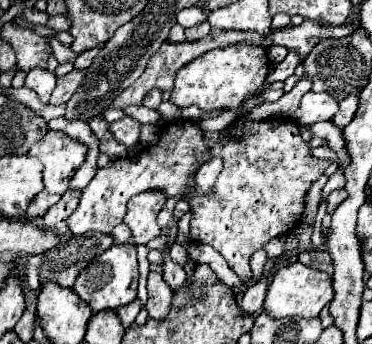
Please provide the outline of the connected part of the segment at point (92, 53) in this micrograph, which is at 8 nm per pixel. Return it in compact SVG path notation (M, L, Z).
M100 44L93 49L80 53L74 62L74 69L87 69L92 64L94 58L103 49L104 45L105 44Z

